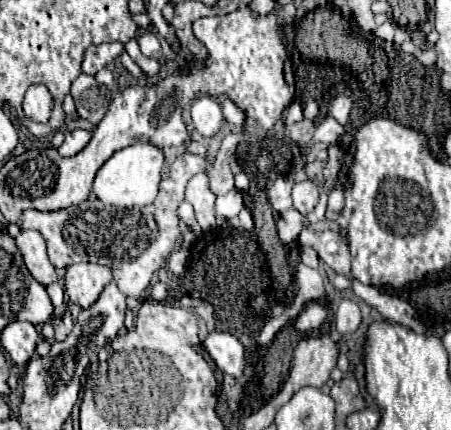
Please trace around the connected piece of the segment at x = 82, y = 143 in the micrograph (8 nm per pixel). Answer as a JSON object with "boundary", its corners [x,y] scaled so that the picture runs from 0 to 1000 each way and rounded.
{"boundary":[[[164,300],[164,305],[151,305],[151,309],[146,309],[142,333],[129,342],[129,356],[133,356],[137,365],[160,365],[160,360],[177,356],[177,351],[195,337],[200,319],[204,319],[204,309],[186,305],[186,300]]]}

